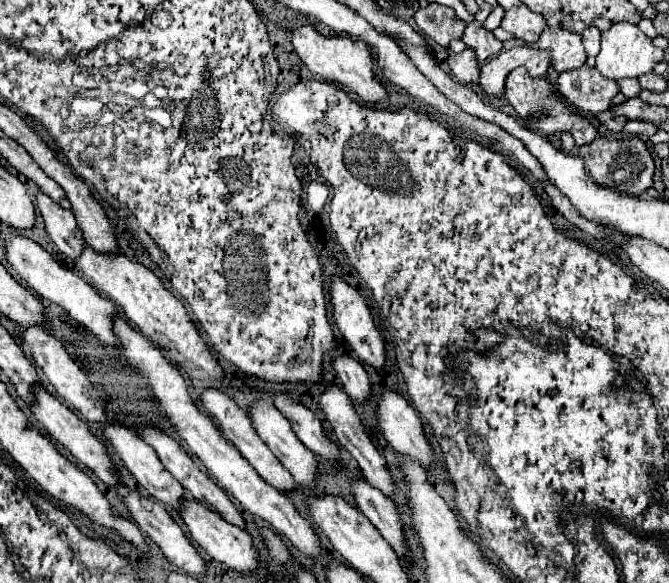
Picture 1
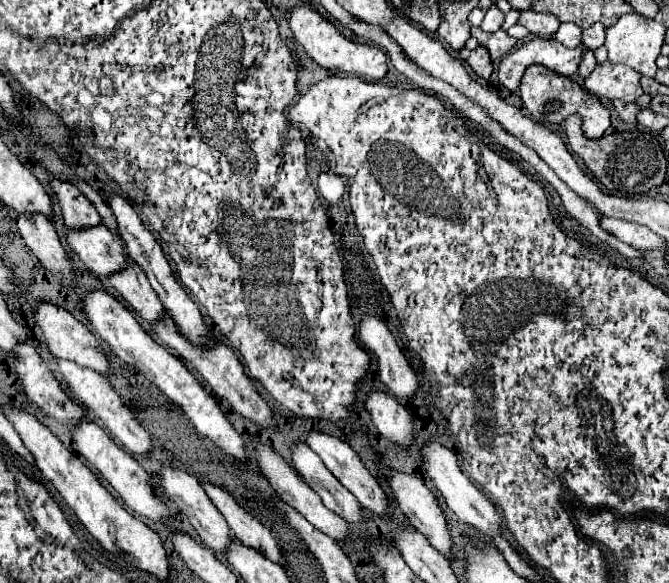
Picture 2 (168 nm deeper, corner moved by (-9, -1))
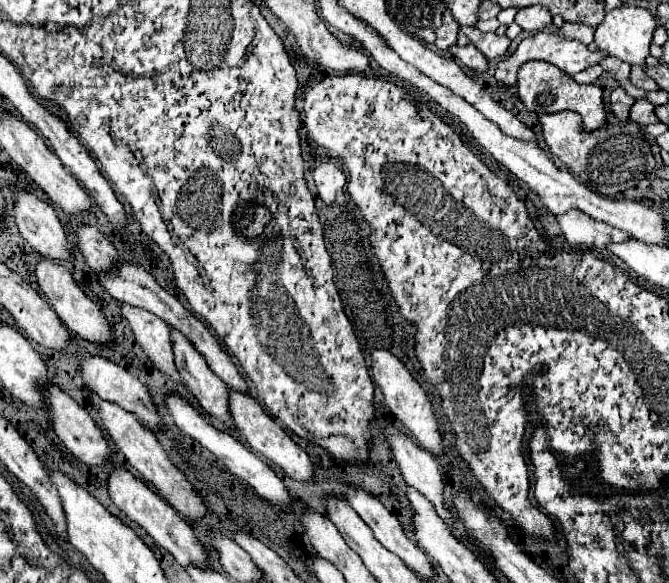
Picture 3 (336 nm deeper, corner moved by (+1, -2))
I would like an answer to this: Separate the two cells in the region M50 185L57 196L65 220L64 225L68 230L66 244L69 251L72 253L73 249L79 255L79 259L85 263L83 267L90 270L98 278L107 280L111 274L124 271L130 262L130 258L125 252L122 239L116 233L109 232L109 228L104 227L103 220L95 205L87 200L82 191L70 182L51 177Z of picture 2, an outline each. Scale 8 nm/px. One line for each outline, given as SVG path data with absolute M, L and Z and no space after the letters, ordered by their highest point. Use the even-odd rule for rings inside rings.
M51 177L50 185L59 201L60 209L68 231L98 227L103 223L95 205L83 196L80 189L70 182Z
M103 224L79 232L67 231L66 242L69 251L72 253L73 249L79 255L79 259L85 263L83 267L90 270L98 278L107 280L111 274L124 271L130 262L121 237L116 233L109 232L109 228L104 227Z

